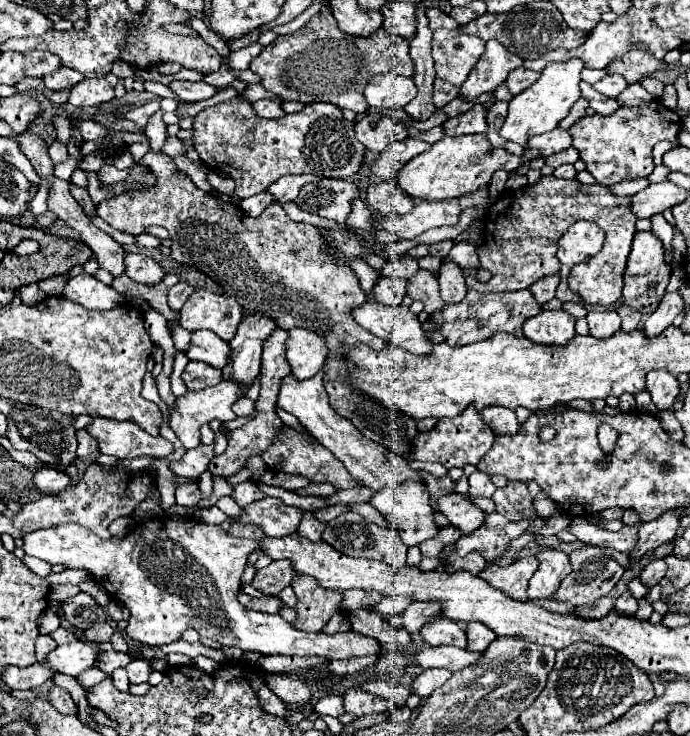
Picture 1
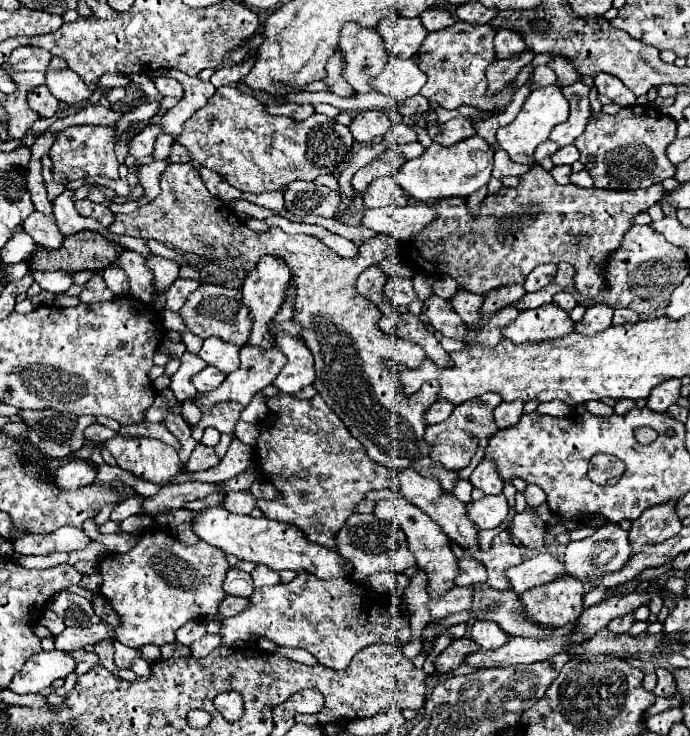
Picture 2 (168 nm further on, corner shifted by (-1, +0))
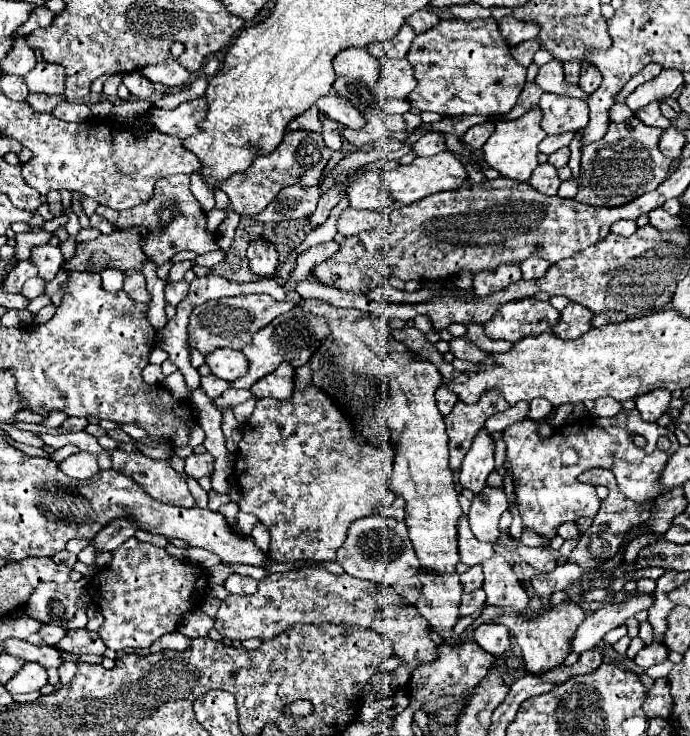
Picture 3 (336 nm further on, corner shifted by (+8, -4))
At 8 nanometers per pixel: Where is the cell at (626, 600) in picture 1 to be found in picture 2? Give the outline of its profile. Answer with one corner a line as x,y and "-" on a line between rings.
627,615
627,617
619,617
619,619
611,621
607,629
611,633
627,633
631,629
631,625
633,625
633,615

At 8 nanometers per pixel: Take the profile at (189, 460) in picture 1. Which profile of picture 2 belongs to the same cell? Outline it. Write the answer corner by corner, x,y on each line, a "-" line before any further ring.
197,445
195,451
191,453
191,459
187,461
185,469
187,471
205,471
205,469
211,469
219,465
219,457
215,455
213,447
207,447
207,445

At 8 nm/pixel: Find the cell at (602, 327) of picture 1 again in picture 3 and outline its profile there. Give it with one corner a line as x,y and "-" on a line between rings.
570,303
562,313
560,313
560,323
556,325
556,333
562,337
562,339
576,339
576,337
582,337
592,325
594,313
590,309
584,309
582,305
576,305
576,303

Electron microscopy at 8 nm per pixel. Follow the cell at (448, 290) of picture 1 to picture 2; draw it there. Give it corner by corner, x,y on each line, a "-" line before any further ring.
457,291
457,295
453,297
451,305
457,311
457,315
463,319
463,323
469,325
477,325
477,321
481,321
481,301
483,297
471,291

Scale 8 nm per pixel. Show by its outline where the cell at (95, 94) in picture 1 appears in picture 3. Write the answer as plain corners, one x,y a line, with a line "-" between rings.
40,61
26,77
26,85
30,93
46,93
46,95
62,95
64,93
64,67

